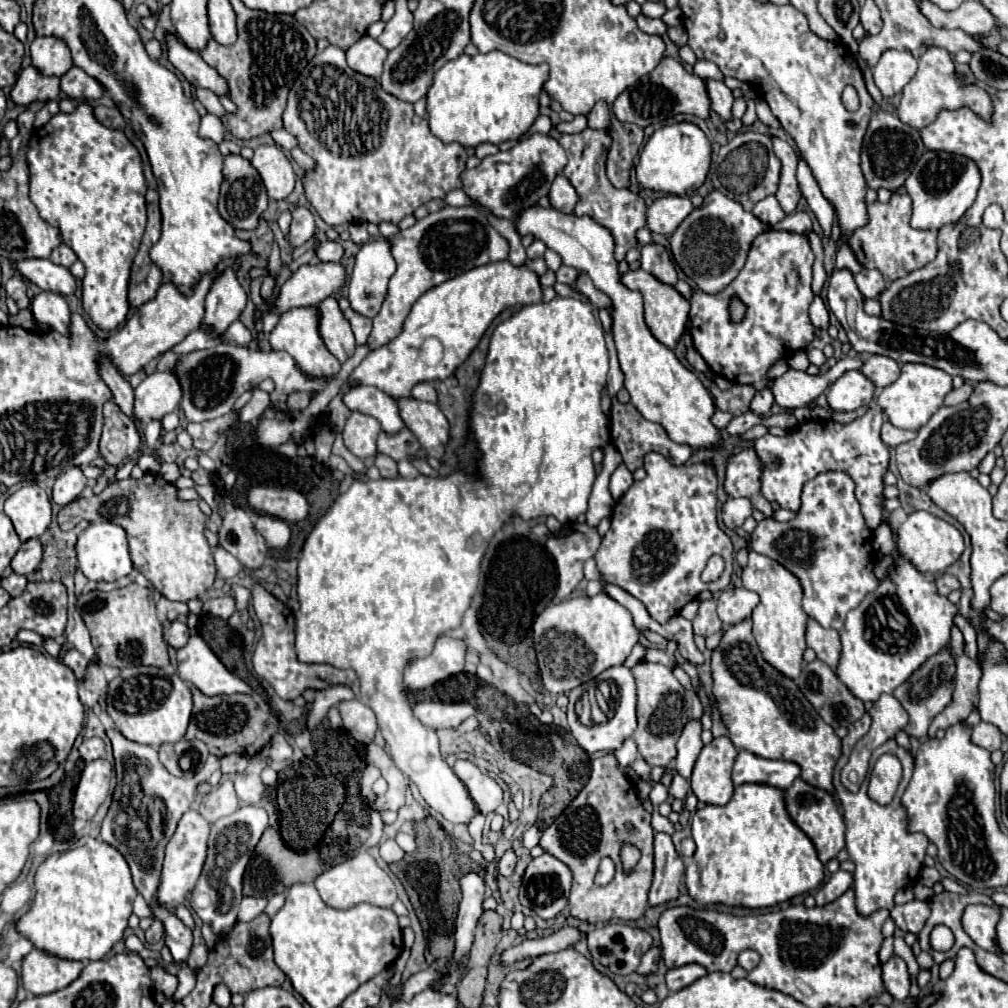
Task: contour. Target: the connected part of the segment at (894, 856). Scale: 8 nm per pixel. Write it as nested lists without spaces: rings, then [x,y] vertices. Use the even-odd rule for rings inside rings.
[[[865,714],[861,720],[853,722],[853,726],[849,726],[849,734],[843,738],[843,752],[841,758],[835,766],[833,772],[833,788],[835,788],[835,796],[839,798],[839,804],[843,808],[843,820],[847,824],[847,852],[851,856],[851,860],[855,862],[855,872],[853,872],[853,890],[857,896],[857,910],[865,916],[877,912],[879,908],[887,908],[891,910],[893,904],[893,896],[899,888],[907,888],[913,886],[915,880],[919,878],[919,870],[923,864],[923,856],[925,856],[925,848],[929,844],[929,840],[925,838],[925,834],[909,834],[905,832],[905,810],[901,806],[901,798],[893,798],[891,804],[887,806],[879,806],[877,802],[873,802],[867,796],[867,789],[871,770],[875,761],[883,754],[893,754],[899,758],[899,762],[903,764],[903,778],[899,784],[899,792],[897,796],[901,796],[911,780],[913,774],[913,756],[907,754],[903,748],[899,748],[895,744],[895,740],[889,740],[879,748],[877,748],[871,757],[870,767],[866,779],[861,784],[859,792],[849,792],[843,788],[843,784],[839,782],[839,774],[841,768],[847,764],[847,758],[855,746],[857,740],[861,740],[867,730],[869,730],[871,718],[869,714]]]

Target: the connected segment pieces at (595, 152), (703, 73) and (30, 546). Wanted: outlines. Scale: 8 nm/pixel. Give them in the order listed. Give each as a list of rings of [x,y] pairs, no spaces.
[[[585,128],[579,134],[563,134],[559,138],[559,144],[563,146],[569,164],[565,166],[563,174],[569,178],[569,182],[575,186],[579,194],[579,202],[575,206],[577,216],[591,216],[601,226],[607,226],[615,238],[615,258],[621,262],[625,254],[631,248],[637,248],[635,232],[645,226],[645,200],[639,194],[633,194],[631,190],[617,190],[611,186],[611,182],[605,178],[605,152],[609,148],[609,134],[607,130],[589,130]]]
[[[697,60],[697,64],[693,66],[693,74],[697,74],[699,78],[703,78],[703,80],[723,80],[723,74],[721,74],[721,70],[713,64],[713,62],[709,62],[709,60]]]
[[[31,538],[29,542],[23,542],[19,552],[11,560],[11,568],[15,574],[31,574],[39,566],[43,558],[43,548],[37,538]]]

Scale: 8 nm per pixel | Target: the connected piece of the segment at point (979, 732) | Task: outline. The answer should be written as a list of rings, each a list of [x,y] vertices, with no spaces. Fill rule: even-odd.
[[[979,722],[977,726],[973,726],[973,736],[971,736],[971,740],[973,740],[977,746],[993,752],[993,750],[997,750],[997,748],[1001,746],[1001,732],[999,732],[997,726],[993,726],[993,724],[989,724],[989,722]]]

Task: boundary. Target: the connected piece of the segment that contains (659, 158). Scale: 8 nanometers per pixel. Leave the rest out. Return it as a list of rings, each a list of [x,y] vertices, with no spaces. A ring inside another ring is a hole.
[[[679,122],[673,126],[659,128],[645,144],[639,162],[635,166],[637,180],[643,188],[663,194],[689,196],[699,186],[703,186],[709,164],[711,164],[712,147],[703,130],[691,122]]]

